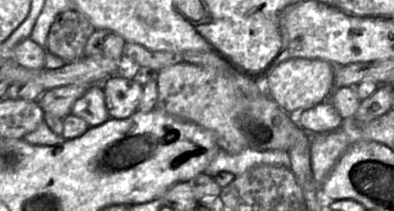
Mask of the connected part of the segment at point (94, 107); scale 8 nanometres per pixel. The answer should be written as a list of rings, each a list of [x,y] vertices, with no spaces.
[[[101,85],[92,86],[73,105],[71,114],[83,118],[90,127],[106,122],[110,116],[105,102],[105,95]]]

